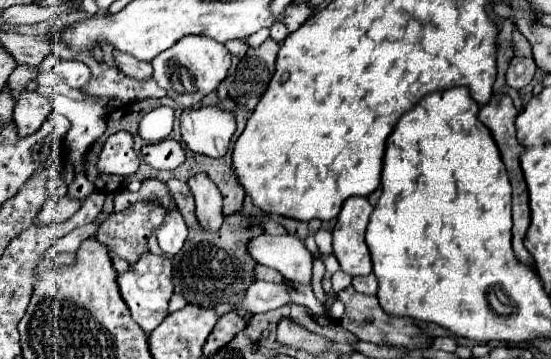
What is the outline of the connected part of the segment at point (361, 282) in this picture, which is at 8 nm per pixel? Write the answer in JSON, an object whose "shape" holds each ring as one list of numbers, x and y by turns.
{"shape":[[373,274,369,276,357,276,353,278,353,288,357,292,363,292,363,294,377,294,377,278]]}

